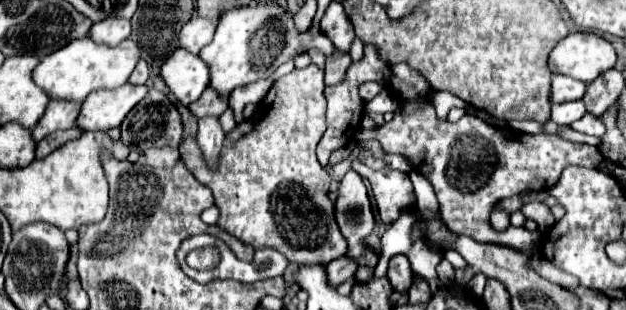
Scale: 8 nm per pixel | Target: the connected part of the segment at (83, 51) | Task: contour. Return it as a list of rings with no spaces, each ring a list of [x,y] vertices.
[[[89,37],[71,41],[69,45],[61,47],[59,51],[47,55],[33,73],[33,81],[41,87],[49,99],[63,99],[63,101],[83,101],[91,91],[97,89],[115,89],[127,83],[131,71],[139,61],[139,47],[127,39],[119,47],[105,47],[95,45]]]

